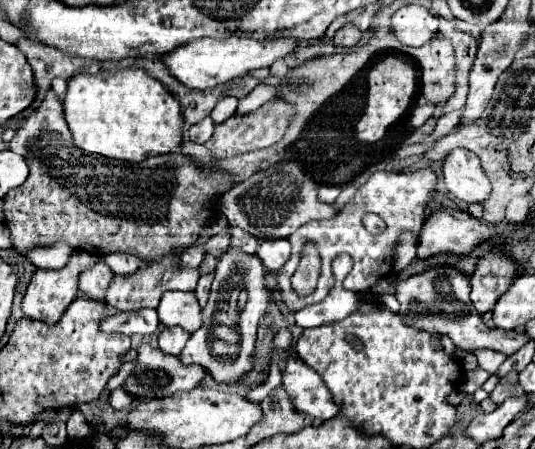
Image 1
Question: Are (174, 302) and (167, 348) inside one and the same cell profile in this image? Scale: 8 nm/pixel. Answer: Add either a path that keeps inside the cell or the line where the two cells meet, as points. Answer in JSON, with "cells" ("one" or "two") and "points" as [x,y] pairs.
{"cells":"two","points":[[166,327],[175,327],[177,329]]}

